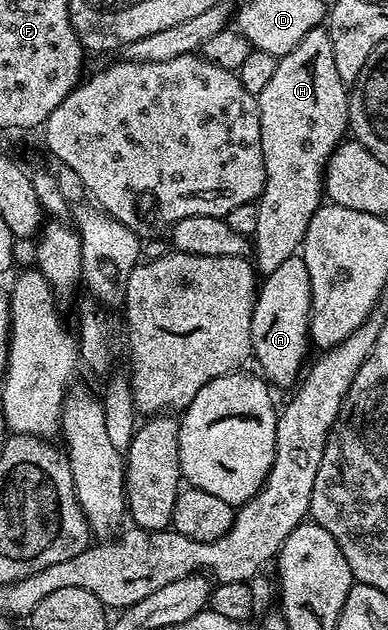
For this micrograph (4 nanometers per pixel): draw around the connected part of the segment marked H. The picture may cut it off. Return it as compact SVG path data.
M319 26L306 33L290 53L279 56L274 77L258 97L266 165L266 185L256 203L258 229L254 236L254 266L261 276L274 273L282 261L301 250L306 225L322 206L324 169L349 134L348 93L334 66L330 33Z

